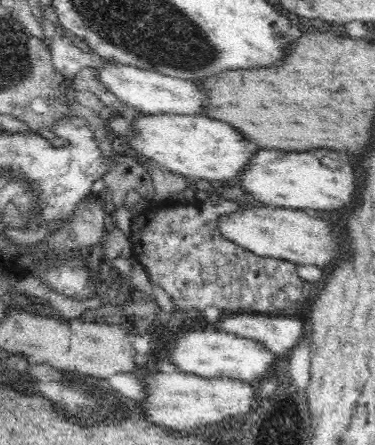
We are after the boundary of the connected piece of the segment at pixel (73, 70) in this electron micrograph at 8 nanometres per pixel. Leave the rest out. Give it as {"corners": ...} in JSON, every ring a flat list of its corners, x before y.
{"corners":[[54,35,50,42,50,51,54,67,62,75,66,75,67,79,73,79,84,68,99,68,107,62,96,52,84,53,62,35]]}

